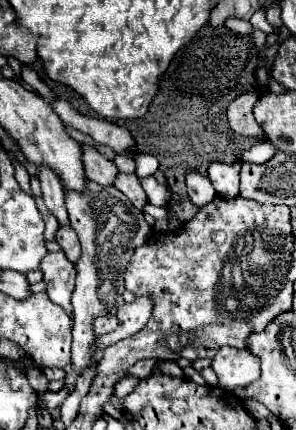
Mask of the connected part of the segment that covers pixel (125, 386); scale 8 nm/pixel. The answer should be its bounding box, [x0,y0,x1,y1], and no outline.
[114,377,138,397]

